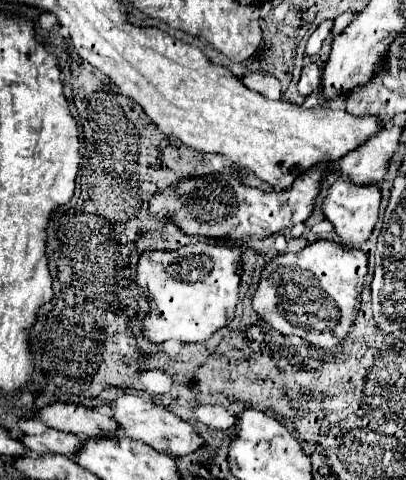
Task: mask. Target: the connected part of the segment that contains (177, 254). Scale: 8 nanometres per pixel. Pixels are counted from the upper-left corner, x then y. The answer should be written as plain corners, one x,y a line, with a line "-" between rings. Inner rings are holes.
196,243
176,251
144,251
136,269
136,285
150,305
148,315
142,319
142,335
150,343
164,343
168,339
180,343
206,341
234,317
240,271
238,249
230,247

